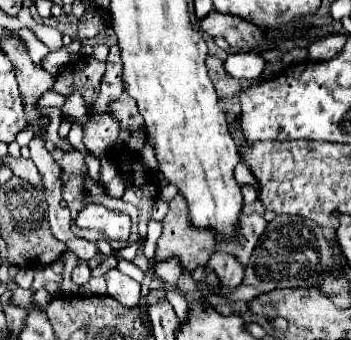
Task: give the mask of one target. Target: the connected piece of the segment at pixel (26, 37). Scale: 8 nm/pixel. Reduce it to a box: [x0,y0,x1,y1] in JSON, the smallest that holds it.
[17,27,49,64]

